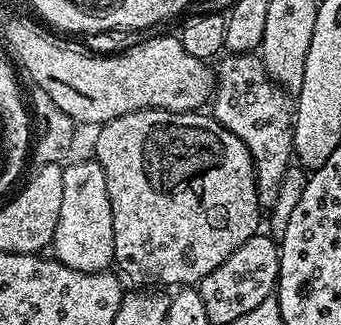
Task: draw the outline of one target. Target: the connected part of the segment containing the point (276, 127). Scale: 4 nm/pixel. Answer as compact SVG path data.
M230 52L216 61L211 115L223 127L231 130L231 134L235 134L243 146L247 146L257 179L257 197L262 209L272 209L285 171L291 167L294 159L293 125L290 97L269 77L260 55Z

